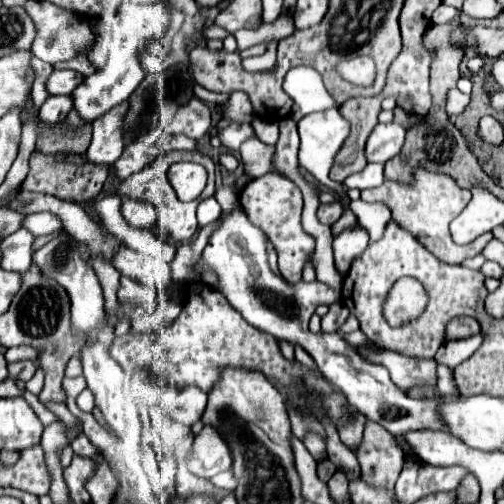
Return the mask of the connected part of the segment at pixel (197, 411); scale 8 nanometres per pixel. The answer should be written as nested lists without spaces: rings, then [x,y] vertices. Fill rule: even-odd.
[[[188,385],[178,393],[176,407],[180,413],[180,421],[186,425],[194,425],[202,419],[202,413],[206,409],[206,393],[202,389],[196,389],[196,385]]]

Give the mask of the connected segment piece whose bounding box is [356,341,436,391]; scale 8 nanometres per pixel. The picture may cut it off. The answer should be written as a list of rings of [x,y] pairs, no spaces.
[[[374,341],[356,347],[366,361],[374,365],[382,365],[388,369],[390,379],[404,391],[420,383],[436,383],[436,361],[424,357],[412,357],[404,353],[396,353],[384,347],[378,347]]]

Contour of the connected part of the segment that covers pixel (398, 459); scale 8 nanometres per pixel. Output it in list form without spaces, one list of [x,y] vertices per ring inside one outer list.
[[[368,421],[364,427],[364,439],[358,455],[362,479],[366,483],[394,489],[404,461],[404,451],[400,449],[394,435],[382,429],[382,425]]]

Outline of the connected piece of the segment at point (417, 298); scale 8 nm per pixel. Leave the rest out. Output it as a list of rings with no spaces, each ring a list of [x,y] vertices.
[[[404,277],[400,279],[386,303],[384,303],[384,315],[386,315],[386,321],[394,327],[394,325],[404,325],[406,321],[412,321],[416,319],[424,307],[426,307],[426,293],[422,289],[422,285],[416,281],[416,279],[410,279],[410,277]]]

